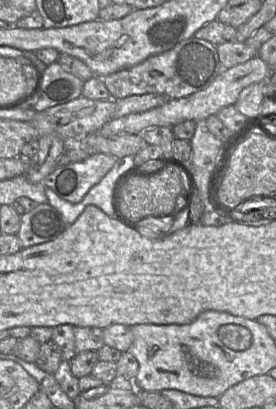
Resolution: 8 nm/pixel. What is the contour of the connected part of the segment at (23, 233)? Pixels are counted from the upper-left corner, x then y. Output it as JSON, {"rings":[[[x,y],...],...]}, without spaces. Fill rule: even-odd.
{"rings":[[[43,203],[21,216],[17,236],[22,248],[28,248],[55,239],[66,227],[60,212],[50,204]]]}

